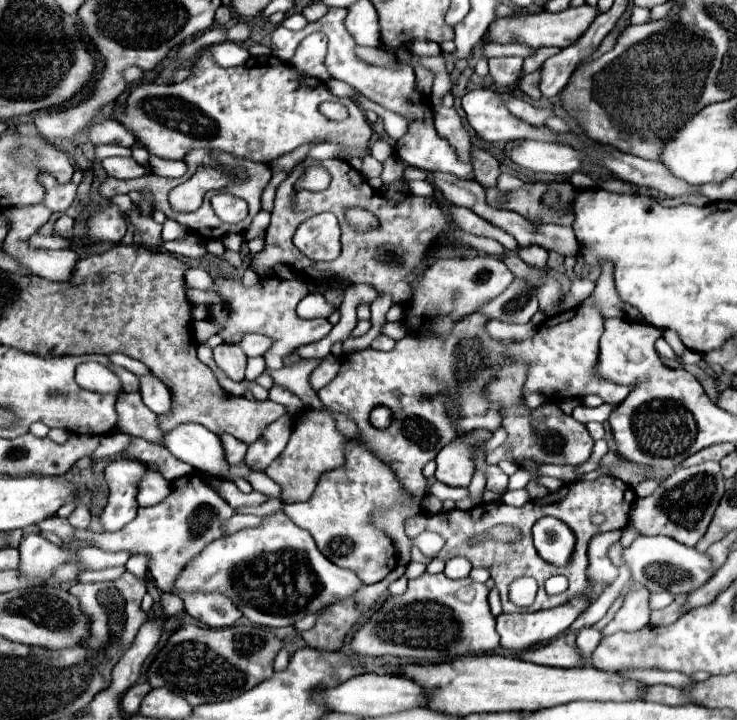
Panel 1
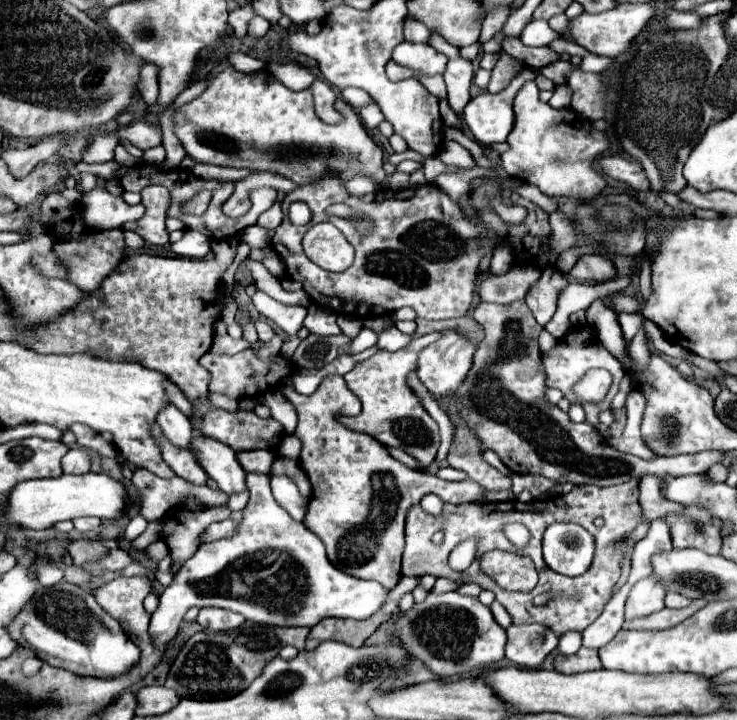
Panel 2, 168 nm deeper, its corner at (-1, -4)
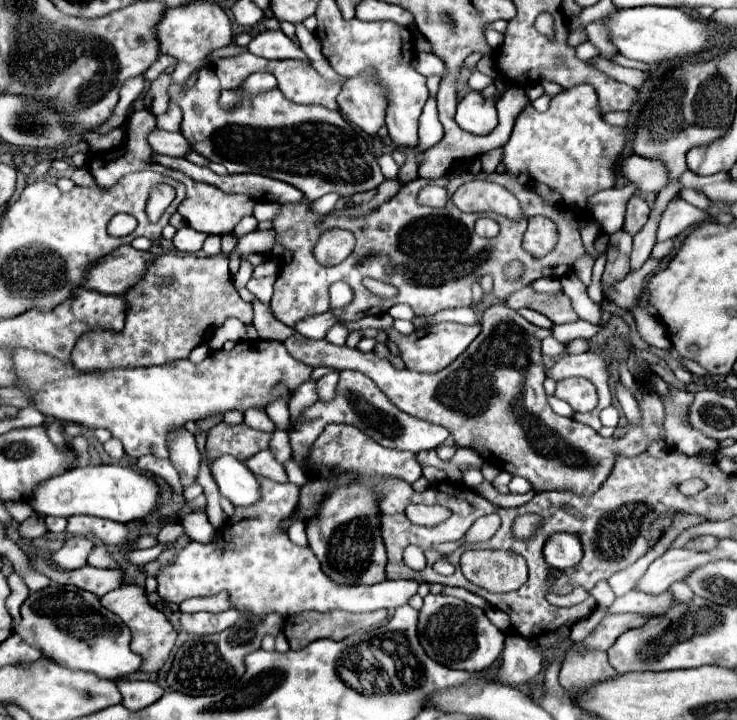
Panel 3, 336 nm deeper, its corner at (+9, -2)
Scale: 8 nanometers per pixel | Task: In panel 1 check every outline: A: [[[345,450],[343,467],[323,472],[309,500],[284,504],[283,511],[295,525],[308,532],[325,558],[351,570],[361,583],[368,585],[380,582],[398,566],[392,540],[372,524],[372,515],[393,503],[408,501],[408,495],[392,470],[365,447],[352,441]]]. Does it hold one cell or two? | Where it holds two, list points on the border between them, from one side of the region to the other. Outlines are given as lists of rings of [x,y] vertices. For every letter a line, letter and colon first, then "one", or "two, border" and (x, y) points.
A: one

